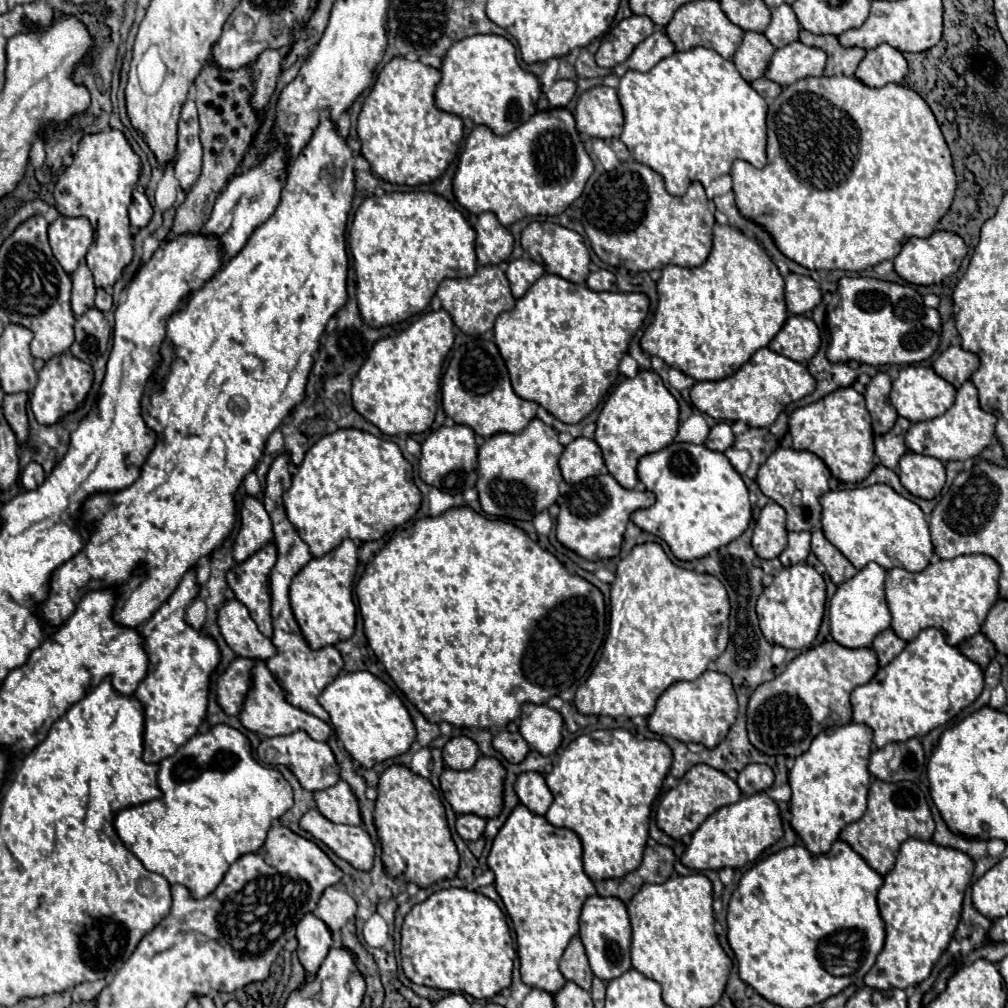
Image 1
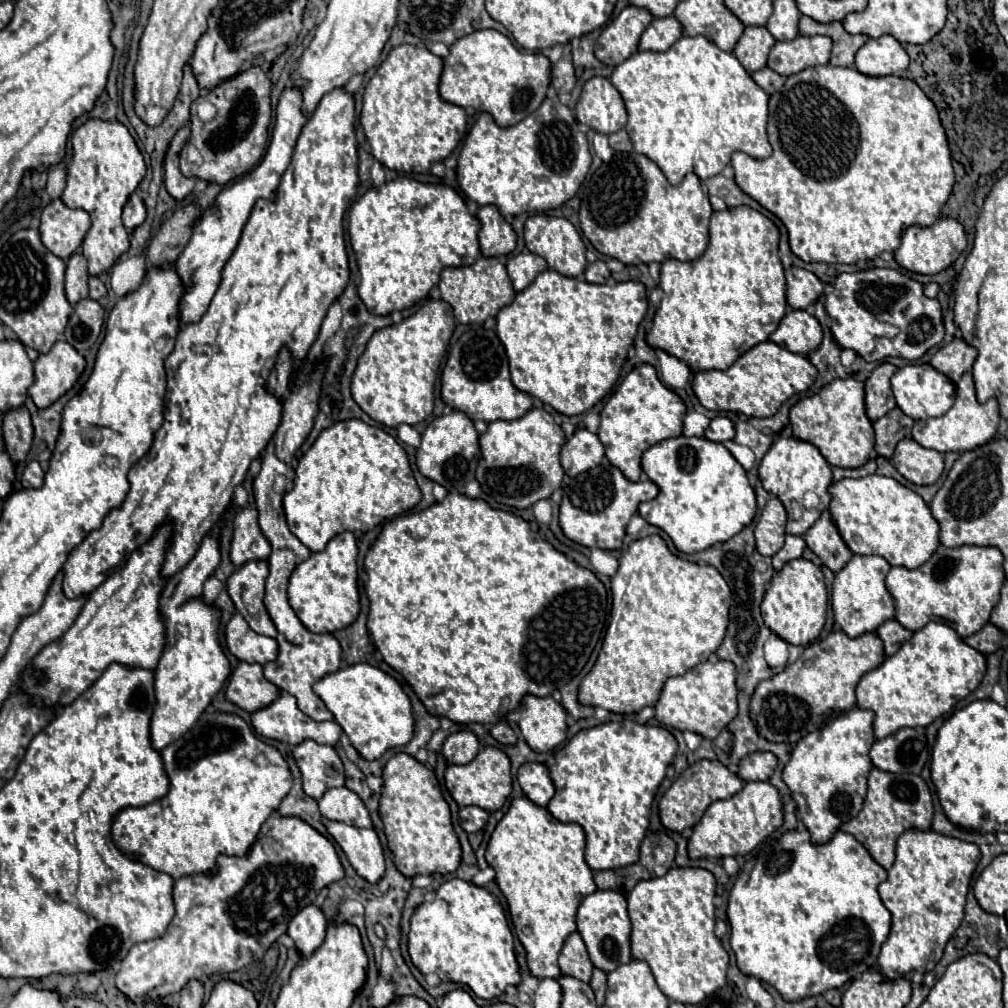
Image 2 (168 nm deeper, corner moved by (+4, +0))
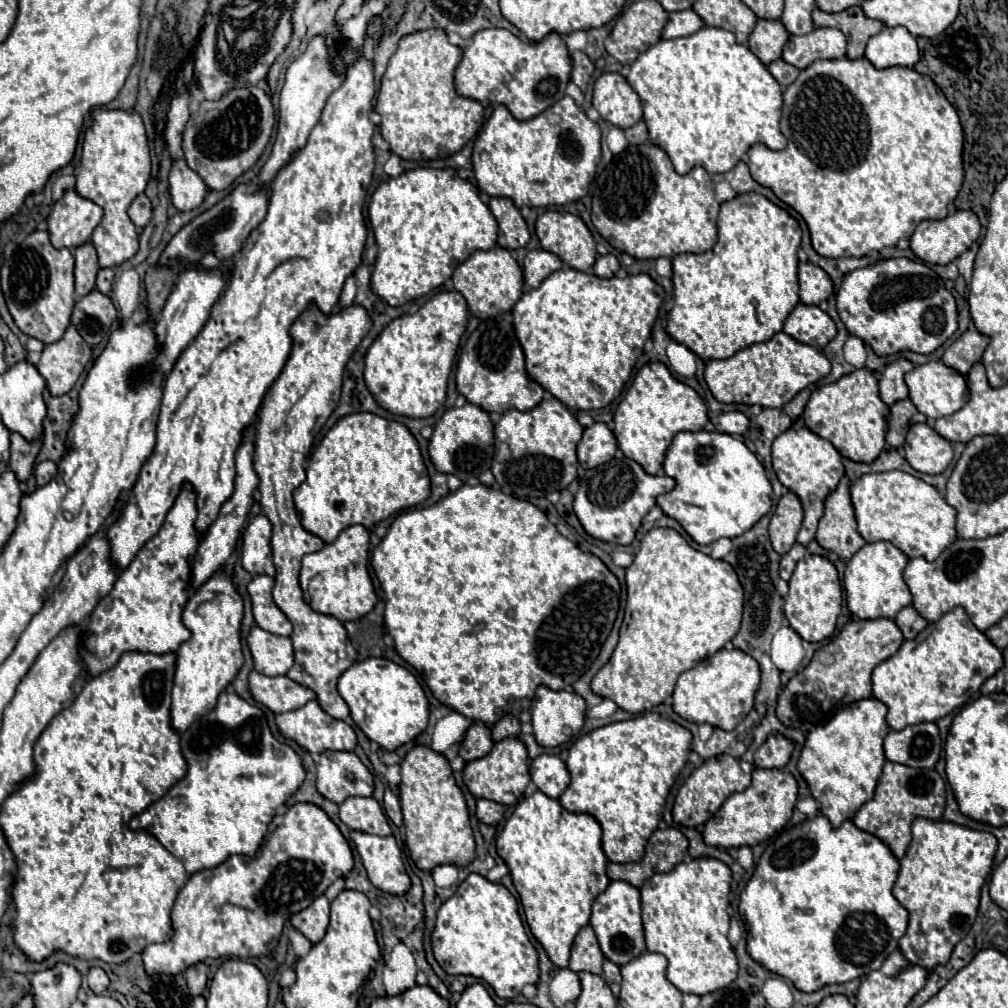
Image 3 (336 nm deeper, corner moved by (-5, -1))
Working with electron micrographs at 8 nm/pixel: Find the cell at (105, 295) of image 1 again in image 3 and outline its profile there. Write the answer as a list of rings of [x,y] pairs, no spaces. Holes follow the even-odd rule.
[[[111,268],[99,270],[99,274],[97,274],[97,290],[103,292],[103,294],[109,294],[111,288],[113,288],[113,276],[115,276],[115,272]]]

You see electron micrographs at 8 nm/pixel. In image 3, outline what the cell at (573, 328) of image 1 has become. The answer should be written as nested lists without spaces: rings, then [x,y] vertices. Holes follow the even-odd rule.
[[[573,268],[553,272],[539,288],[527,290],[511,310],[513,328],[525,354],[527,376],[569,408],[597,410],[607,406],[631,378],[633,366],[637,362],[635,352],[643,352],[661,302],[663,288],[647,274],[597,278],[595,274],[579,272]]]

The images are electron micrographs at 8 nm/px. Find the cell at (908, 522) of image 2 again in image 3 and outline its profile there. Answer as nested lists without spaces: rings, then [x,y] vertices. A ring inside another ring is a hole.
[[[891,470],[881,474],[863,474],[851,484],[851,502],[857,518],[857,530],[867,544],[885,540],[895,544],[907,558],[925,558],[933,562],[955,538],[955,510],[943,500],[937,488],[923,480]]]

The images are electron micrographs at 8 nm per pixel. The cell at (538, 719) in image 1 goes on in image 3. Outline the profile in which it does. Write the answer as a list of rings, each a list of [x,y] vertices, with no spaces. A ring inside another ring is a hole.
[[[539,686],[531,704],[531,716],[537,744],[543,748],[555,748],[581,732],[585,720],[585,700],[575,692],[555,692]]]

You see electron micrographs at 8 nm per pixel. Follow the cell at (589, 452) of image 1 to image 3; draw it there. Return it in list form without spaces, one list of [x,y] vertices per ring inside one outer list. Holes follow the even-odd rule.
[[[595,422],[585,428],[583,438],[577,444],[577,458],[581,468],[595,468],[609,462],[617,452],[617,442],[613,432],[603,422]]]

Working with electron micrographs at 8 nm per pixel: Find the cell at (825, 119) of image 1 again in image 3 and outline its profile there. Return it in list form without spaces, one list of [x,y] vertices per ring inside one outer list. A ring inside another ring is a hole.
[[[867,58],[859,60],[817,60],[801,74],[797,80],[787,86],[783,92],[783,116],[781,116],[781,132],[787,138],[787,146],[781,152],[773,152],[761,144],[753,144],[749,148],[749,172],[755,182],[769,188],[781,202],[791,206],[795,212],[799,212],[809,228],[813,250],[819,256],[825,258],[861,258],[869,254],[871,250],[881,250],[885,246],[895,246],[901,238],[909,240],[917,222],[921,220],[941,220],[947,216],[949,204],[953,204],[955,196],[961,190],[963,184],[963,144],[959,144],[959,138],[963,138],[963,130],[959,124],[959,116],[953,110],[953,106],[947,102],[947,98],[937,90],[935,82],[929,76],[923,76],[915,72],[913,68],[893,66],[885,70],[877,70]]]

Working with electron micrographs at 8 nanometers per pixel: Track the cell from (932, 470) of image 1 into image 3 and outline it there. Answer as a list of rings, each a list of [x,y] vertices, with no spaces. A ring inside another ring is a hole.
[[[929,424],[909,428],[905,458],[921,474],[943,474],[953,460],[953,448]]]

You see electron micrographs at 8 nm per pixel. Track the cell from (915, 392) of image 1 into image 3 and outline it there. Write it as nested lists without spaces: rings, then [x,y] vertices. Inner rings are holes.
[[[927,362],[923,366],[915,366],[909,374],[905,374],[905,382],[909,386],[909,400],[929,420],[951,416],[953,412],[961,410],[967,402],[967,382],[965,382],[965,378],[957,370],[945,366],[943,362]]]

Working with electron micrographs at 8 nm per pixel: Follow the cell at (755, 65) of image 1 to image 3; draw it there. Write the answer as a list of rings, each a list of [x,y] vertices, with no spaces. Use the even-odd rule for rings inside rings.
[[[759,20],[749,36],[749,50],[767,66],[781,58],[783,44],[789,40],[789,32],[783,30],[779,20]]]

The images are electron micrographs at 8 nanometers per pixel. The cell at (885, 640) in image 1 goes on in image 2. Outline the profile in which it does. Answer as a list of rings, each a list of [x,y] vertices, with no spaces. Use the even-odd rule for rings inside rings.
[[[888,619],[884,625],[880,625],[876,633],[884,641],[886,655],[894,655],[900,649],[900,645],[912,637],[912,631],[904,629],[896,619]]]

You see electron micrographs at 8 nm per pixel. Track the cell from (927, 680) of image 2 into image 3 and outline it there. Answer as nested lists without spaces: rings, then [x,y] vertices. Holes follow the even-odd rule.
[[[955,608],[937,622],[929,624],[917,638],[905,640],[897,654],[881,662],[873,670],[873,698],[887,706],[887,724],[891,730],[903,730],[905,726],[921,724],[921,722],[937,722],[939,718],[951,714],[953,710],[961,708],[965,702],[970,702],[970,697],[980,690],[987,678],[991,678],[1003,666],[1001,650],[995,648],[983,632],[979,632],[971,622],[965,610]]]

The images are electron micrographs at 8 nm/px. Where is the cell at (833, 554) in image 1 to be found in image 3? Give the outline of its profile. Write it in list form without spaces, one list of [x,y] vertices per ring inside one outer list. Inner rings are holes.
[[[843,478],[837,490],[827,496],[825,514],[819,520],[815,540],[821,548],[835,552],[843,562],[849,562],[849,558],[865,546],[865,540],[857,532],[847,478]]]

